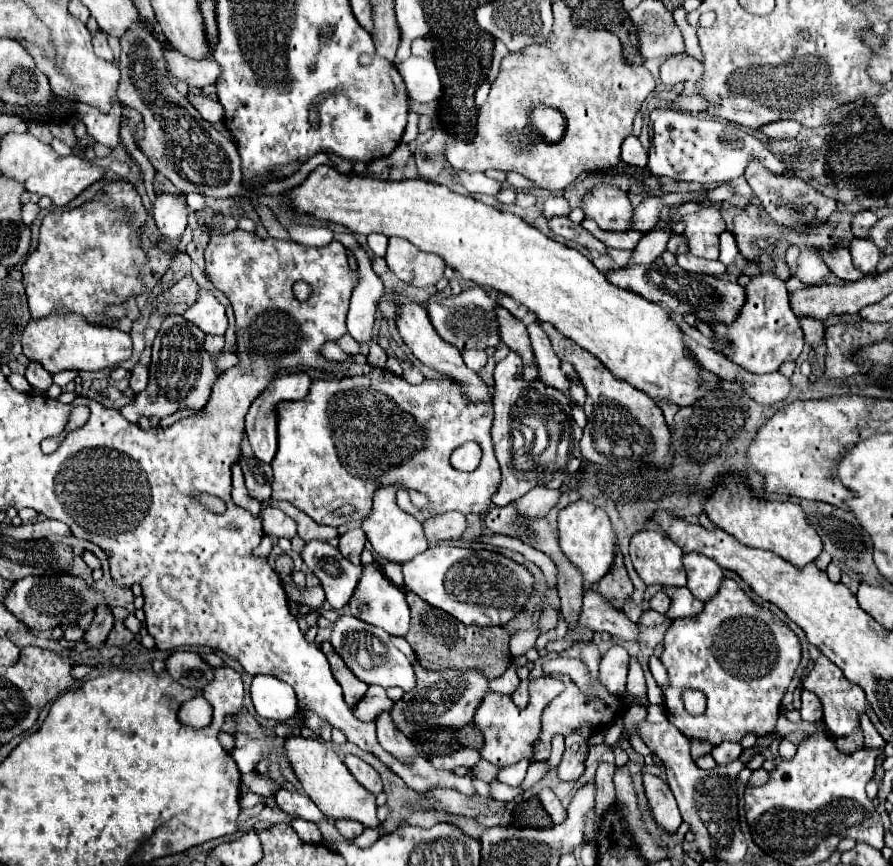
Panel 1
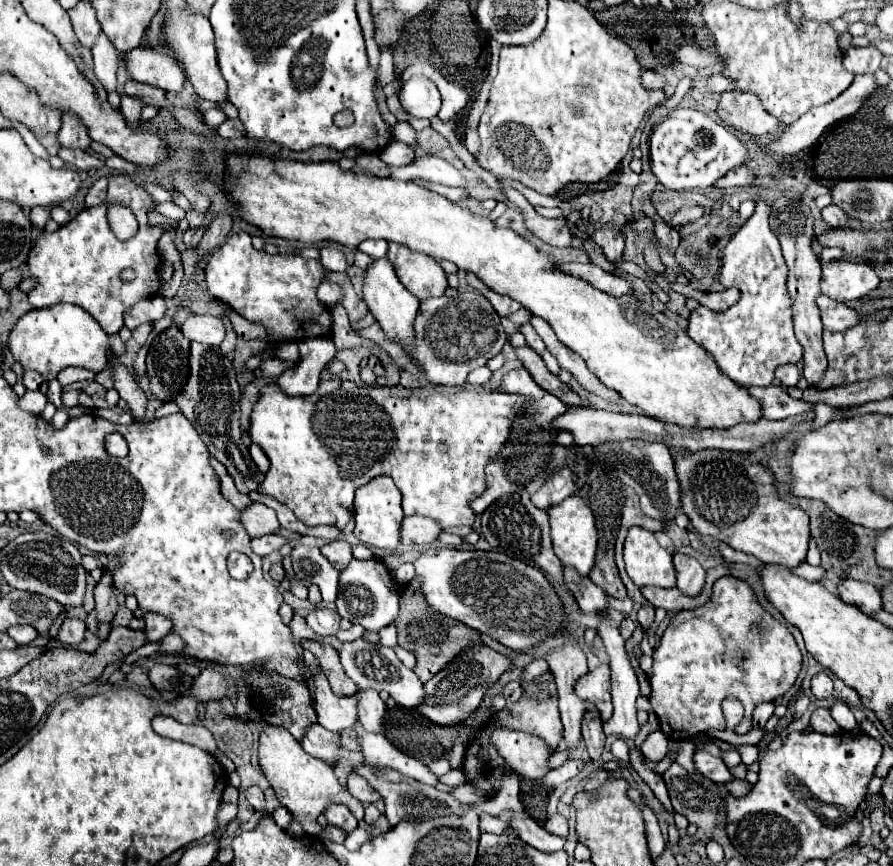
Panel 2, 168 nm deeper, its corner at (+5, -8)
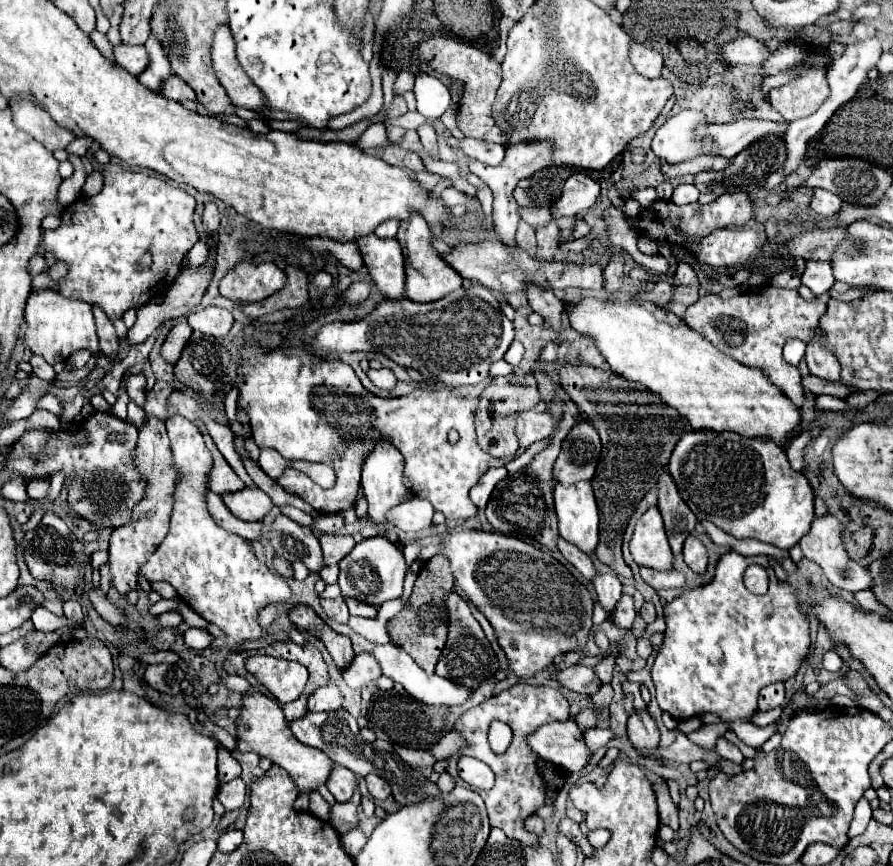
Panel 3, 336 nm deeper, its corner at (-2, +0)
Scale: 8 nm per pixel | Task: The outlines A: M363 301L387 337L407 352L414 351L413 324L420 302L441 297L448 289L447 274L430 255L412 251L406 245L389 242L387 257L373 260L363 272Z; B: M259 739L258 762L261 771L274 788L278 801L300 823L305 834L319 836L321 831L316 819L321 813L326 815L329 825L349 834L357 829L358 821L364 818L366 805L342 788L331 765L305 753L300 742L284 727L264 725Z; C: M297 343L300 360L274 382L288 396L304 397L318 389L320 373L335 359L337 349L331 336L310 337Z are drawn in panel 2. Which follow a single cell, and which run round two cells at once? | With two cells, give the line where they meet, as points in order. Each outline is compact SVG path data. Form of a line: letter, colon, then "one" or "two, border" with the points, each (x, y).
A: two, border (387, 257), (397, 278), (421, 301)
B: two, border (323, 813), (332, 802), (339, 802), (343, 803), (358, 820)
C: one

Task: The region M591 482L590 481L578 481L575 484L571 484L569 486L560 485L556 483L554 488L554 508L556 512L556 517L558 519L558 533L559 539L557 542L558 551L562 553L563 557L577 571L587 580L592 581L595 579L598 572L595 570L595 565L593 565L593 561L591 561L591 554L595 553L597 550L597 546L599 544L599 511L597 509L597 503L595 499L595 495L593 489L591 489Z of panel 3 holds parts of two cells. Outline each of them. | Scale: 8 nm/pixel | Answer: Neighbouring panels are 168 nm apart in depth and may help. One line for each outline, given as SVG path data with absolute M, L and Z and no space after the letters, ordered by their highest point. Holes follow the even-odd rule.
M578 481L569 486L556 483L554 508L558 519L558 533L591 555L599 544L599 511L590 481Z
M560 536L557 545L558 551L562 553L563 557L565 557L587 581L593 582L598 572L595 570L596 568L595 565L593 565L593 561L591 561L591 557L589 557L590 555L583 553L581 549L572 545L572 543L564 541Z

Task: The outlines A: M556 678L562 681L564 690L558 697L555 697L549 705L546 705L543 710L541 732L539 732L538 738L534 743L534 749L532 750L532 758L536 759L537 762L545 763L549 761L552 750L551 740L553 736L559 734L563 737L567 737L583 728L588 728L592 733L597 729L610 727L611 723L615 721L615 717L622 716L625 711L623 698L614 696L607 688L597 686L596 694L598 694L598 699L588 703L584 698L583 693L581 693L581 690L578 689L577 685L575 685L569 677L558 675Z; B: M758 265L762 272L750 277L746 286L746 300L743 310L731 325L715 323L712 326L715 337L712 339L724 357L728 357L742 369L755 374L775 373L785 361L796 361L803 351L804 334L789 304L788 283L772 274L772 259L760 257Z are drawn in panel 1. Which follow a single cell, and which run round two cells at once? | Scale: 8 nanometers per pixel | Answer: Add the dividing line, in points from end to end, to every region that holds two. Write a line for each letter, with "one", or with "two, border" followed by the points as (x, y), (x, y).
A: one
B: one

